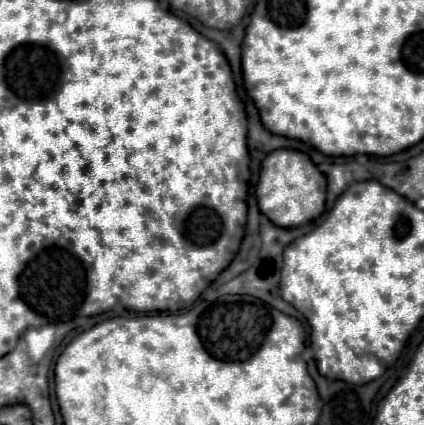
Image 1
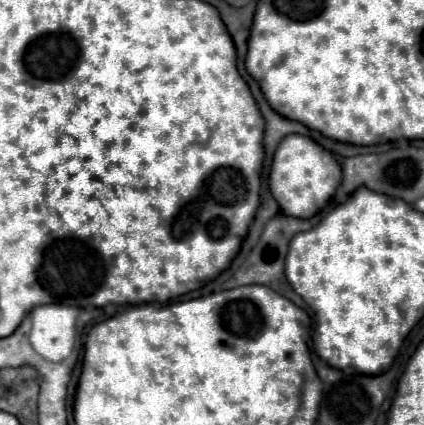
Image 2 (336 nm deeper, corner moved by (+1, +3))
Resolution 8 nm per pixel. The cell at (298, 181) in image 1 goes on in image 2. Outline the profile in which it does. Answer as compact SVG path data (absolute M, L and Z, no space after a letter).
M289 134L281 140L271 166L271 192L283 214L295 218L311 218L323 210L341 182L341 166L331 152L321 148L311 138Z

